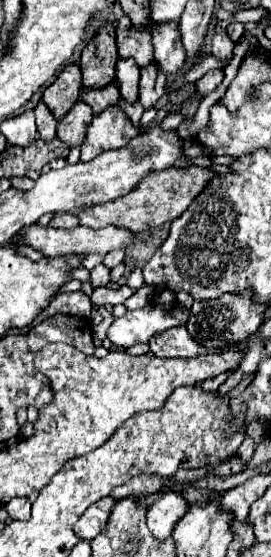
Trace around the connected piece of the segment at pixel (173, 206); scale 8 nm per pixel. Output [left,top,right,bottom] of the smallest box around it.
[77,166,217,232]

